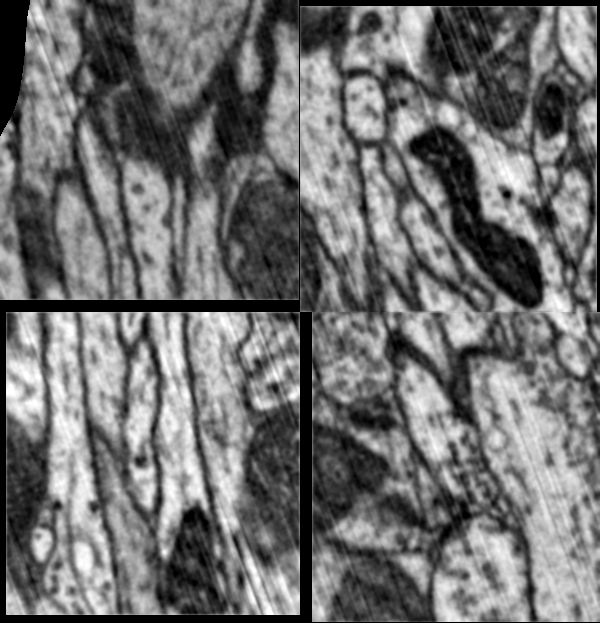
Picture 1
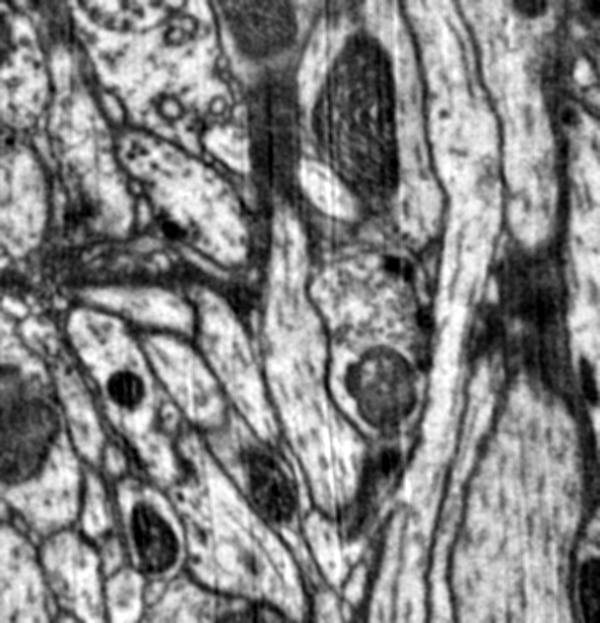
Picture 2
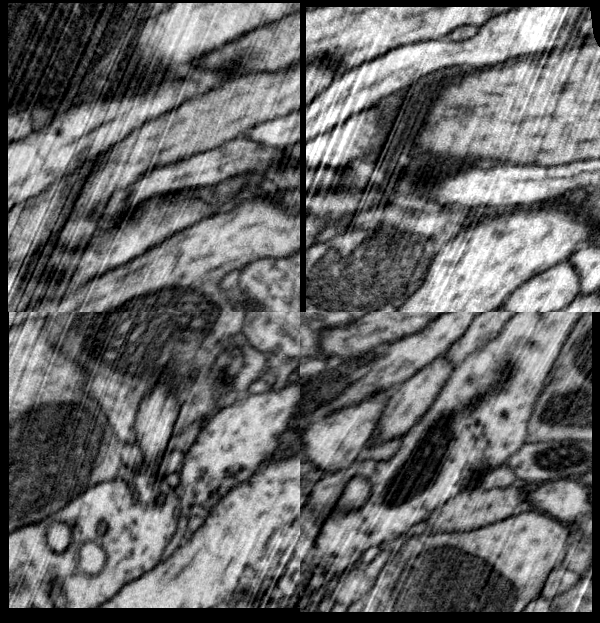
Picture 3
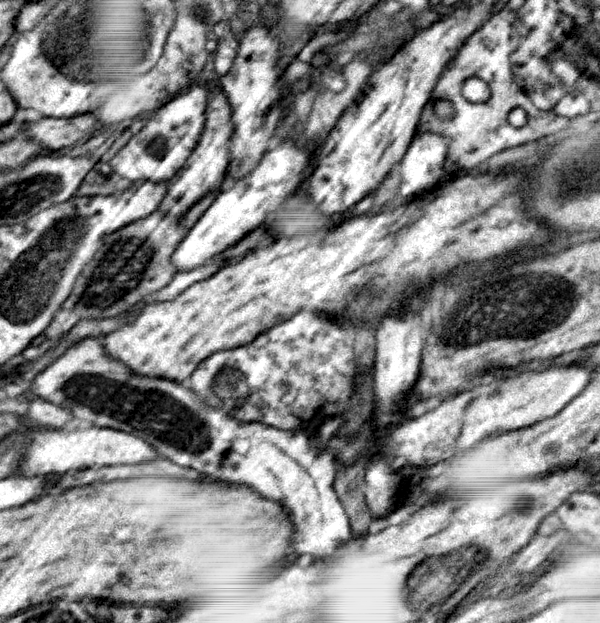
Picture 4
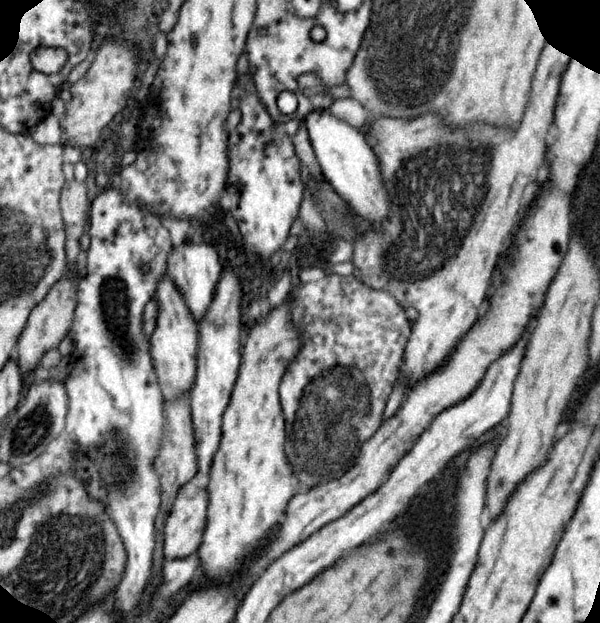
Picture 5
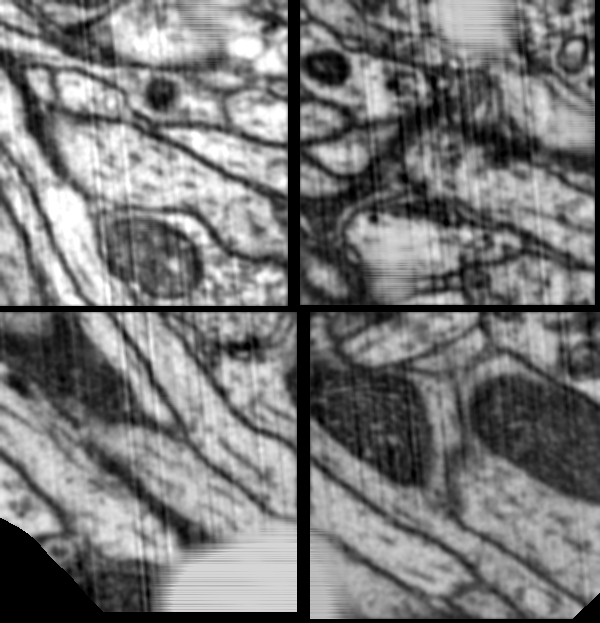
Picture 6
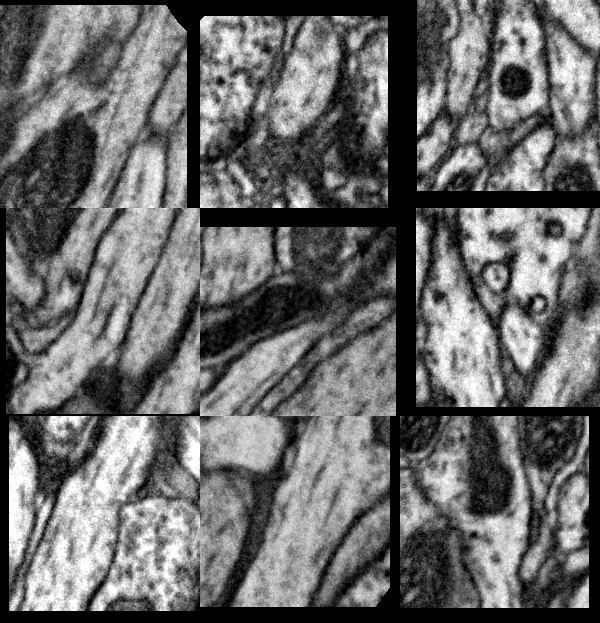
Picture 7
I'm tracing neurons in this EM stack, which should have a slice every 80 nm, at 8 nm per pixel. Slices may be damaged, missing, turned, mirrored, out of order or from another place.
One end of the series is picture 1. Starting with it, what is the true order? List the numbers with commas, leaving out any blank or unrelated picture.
1, 3, 5, 6, 2, 7, 4

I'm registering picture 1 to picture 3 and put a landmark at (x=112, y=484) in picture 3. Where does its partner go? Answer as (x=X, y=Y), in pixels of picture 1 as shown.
(x=431, y=579)

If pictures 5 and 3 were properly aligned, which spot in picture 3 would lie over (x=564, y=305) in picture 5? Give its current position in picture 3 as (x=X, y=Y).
(x=117, y=173)

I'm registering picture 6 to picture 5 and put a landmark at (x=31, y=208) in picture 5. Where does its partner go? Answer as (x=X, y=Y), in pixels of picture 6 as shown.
(x=433, y=4)

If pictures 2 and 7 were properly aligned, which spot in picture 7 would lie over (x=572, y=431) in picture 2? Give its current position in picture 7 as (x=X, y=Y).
(x=225, y=556)

